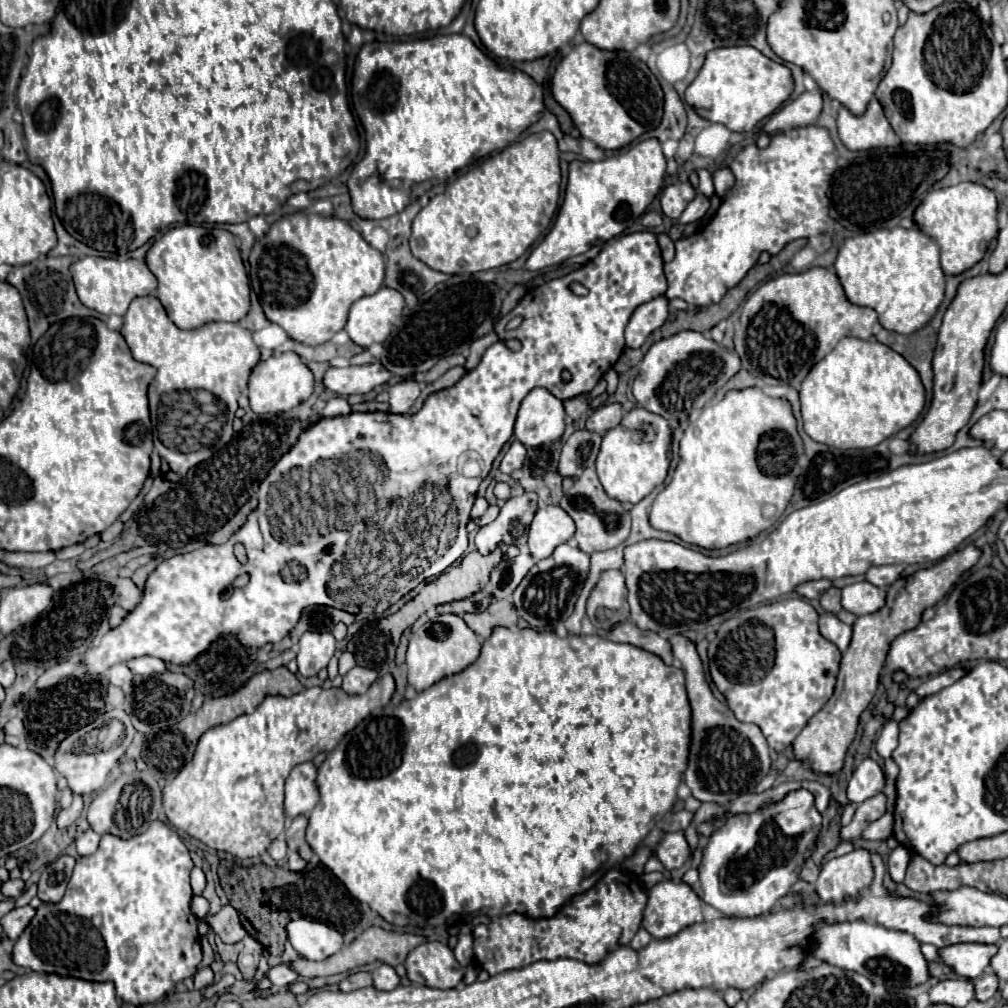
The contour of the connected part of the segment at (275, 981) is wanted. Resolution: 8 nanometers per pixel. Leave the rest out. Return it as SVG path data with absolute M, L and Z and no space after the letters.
M279 964L275 968L269 970L269 980L273 986L279 986L279 988L287 988L289 984L293 984L299 976L287 966L287 964Z

